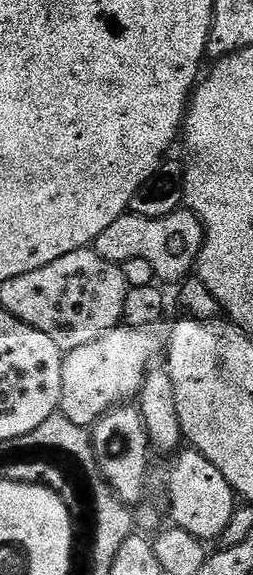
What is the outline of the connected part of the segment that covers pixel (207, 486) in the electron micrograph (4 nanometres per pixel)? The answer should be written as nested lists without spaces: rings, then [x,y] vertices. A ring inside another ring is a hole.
[[[178,452],[169,469],[169,513],[173,516],[172,524],[183,531],[191,531],[191,535],[200,541],[216,542],[223,535],[227,523],[231,523],[235,494],[215,463],[199,452],[188,452]]]

